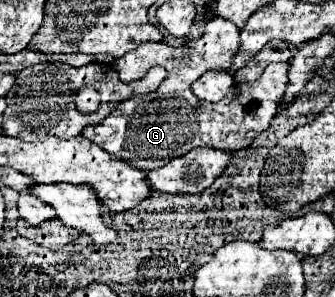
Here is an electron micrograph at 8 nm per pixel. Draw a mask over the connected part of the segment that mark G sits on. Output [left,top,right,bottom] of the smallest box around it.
[80,17,288,171]

